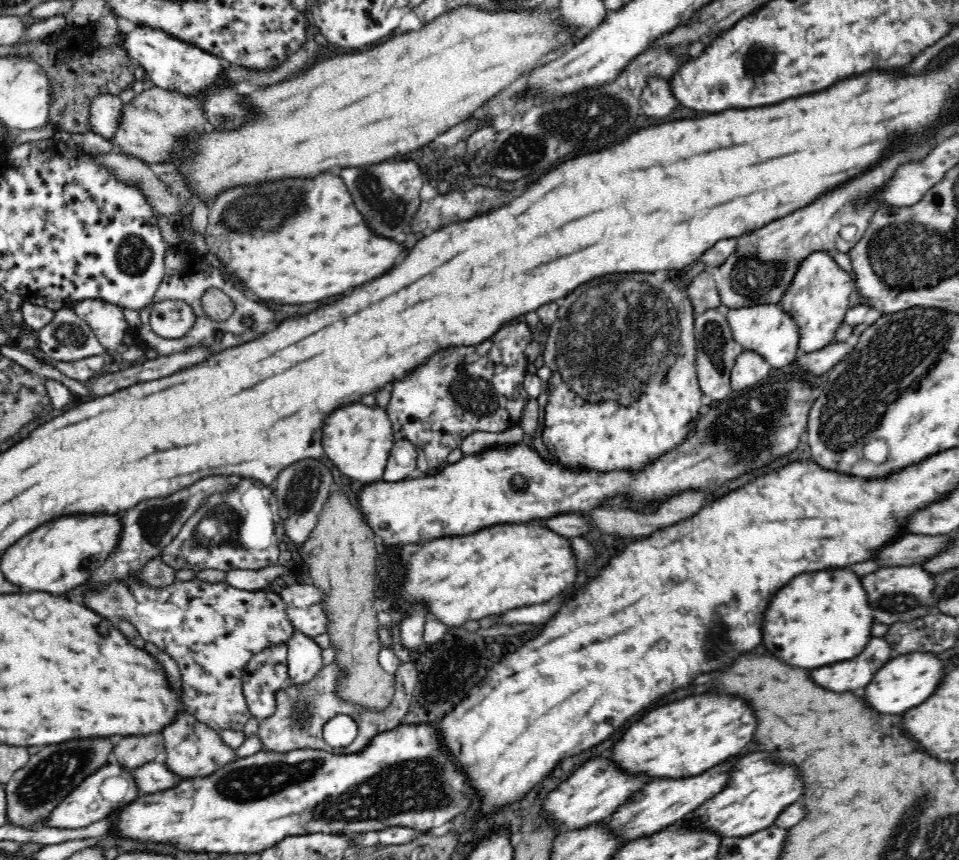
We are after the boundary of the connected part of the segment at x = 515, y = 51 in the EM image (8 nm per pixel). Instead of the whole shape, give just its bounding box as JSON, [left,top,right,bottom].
[162,5,574,203]

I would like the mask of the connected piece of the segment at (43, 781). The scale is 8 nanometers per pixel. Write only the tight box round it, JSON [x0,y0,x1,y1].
[4,736,113,829]

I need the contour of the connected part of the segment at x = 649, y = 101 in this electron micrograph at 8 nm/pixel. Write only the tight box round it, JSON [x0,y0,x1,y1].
[639,76,676,118]

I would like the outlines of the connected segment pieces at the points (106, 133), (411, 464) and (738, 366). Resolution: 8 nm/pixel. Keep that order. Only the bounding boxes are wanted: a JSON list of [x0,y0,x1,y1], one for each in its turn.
[[90,94,124,141],[383,439,417,481],[730,350,770,390]]

